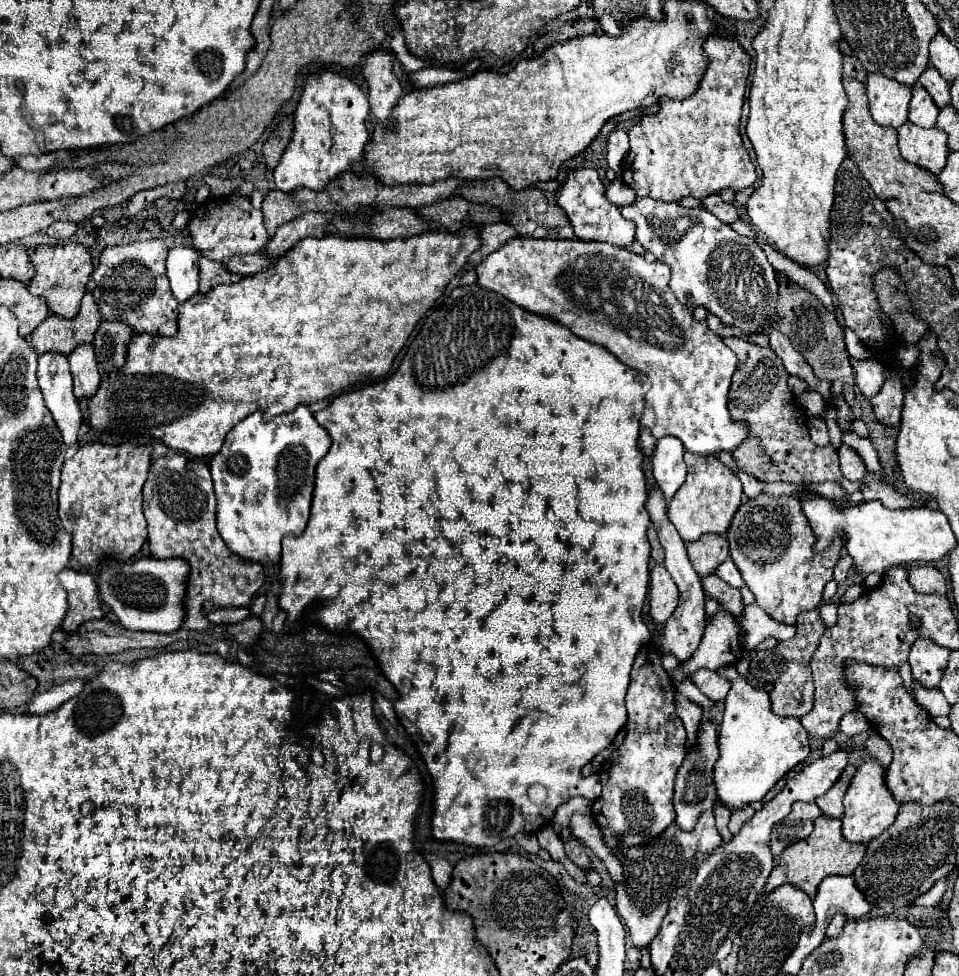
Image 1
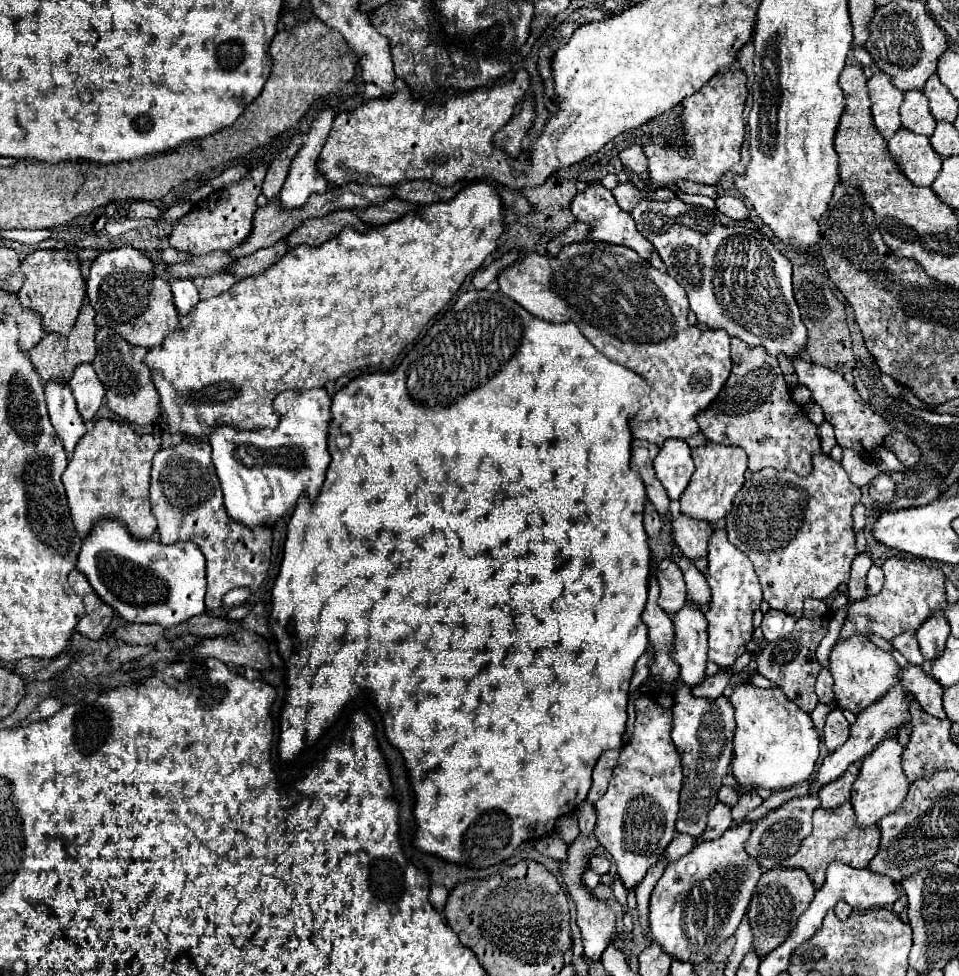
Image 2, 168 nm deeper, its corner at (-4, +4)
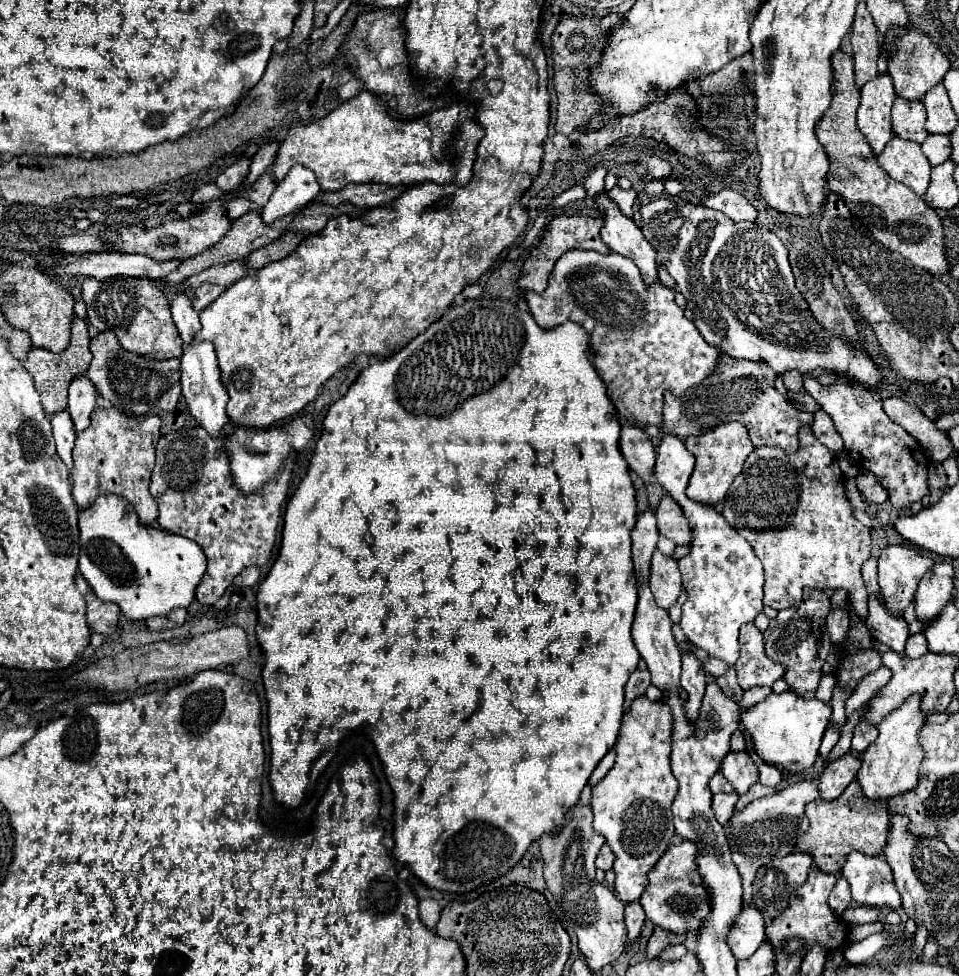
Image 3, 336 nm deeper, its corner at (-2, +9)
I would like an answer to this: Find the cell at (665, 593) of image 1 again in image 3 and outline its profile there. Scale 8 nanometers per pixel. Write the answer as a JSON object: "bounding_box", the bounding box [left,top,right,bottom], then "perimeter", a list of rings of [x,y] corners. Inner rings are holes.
{"bounding_box":[649,551,683,609],"perimeter":[[[655,551],[653,559],[651,559],[649,587],[651,587],[653,597],[655,597],[659,607],[669,609],[671,605],[675,605],[679,595],[681,595],[681,591],[683,591],[683,583],[681,583],[681,573],[679,573],[677,561],[667,557],[667,555],[663,555],[661,551]]]}

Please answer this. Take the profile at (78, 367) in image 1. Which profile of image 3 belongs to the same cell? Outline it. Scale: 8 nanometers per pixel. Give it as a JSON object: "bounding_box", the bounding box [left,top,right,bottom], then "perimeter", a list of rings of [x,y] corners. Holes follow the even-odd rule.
{"bounding_box":[69,375,97,431],"perimeter":[[[79,375],[71,381],[69,413],[77,431],[83,431],[89,427],[89,415],[95,409],[95,399],[97,399],[97,389],[85,375]]]}

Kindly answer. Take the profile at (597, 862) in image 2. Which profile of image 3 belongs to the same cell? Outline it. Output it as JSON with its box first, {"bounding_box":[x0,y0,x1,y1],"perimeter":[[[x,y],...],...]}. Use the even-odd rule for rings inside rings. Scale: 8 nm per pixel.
{"bounding_box":[595,845,613,871],"perimeter":[[[607,845],[601,847],[601,851],[599,851],[597,859],[595,859],[595,865],[597,865],[599,869],[603,869],[603,871],[611,869],[611,865],[613,865],[613,851],[611,851]]]}

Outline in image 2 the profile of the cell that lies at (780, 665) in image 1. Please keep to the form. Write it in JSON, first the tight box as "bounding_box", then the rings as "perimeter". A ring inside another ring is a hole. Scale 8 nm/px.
{"bounding_box":[757,598,833,714],"perimeter":[[[807,598],[805,606],[803,606],[803,618],[797,620],[795,630],[791,634],[787,634],[785,638],[765,642],[757,656],[757,672],[761,676],[773,680],[785,692],[785,696],[807,714],[813,712],[813,708],[819,702],[817,694],[815,694],[815,678],[819,676],[821,666],[815,658],[815,650],[817,650],[821,638],[827,634],[831,616],[833,616],[833,612],[825,600]]]}

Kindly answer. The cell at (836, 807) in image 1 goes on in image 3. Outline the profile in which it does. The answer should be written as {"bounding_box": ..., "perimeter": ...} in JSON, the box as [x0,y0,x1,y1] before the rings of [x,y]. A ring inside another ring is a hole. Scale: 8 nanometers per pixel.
{"bounding_box":[817,753,861,801],"perimeter":[[[851,753],[827,763],[825,771],[821,773],[819,783],[817,783],[821,799],[825,799],[825,801],[837,799],[845,791],[845,787],[851,781],[855,781],[855,773],[859,767],[861,767],[861,761]]]}

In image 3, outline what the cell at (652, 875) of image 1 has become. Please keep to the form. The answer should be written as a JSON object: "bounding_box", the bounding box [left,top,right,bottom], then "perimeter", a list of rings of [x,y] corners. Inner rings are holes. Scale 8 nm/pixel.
{"bounding_box":[713,793,739,825],"perimeter":[[[733,793],[733,795],[713,795],[713,813],[715,813],[715,817],[721,825],[725,825],[731,819],[731,815],[735,811],[737,797],[739,797],[737,793]]]}

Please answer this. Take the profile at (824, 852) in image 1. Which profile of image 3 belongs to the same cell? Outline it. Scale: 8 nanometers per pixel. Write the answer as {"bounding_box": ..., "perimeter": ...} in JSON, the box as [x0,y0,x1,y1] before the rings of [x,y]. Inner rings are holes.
{"bounding_box":[797,781,889,873],"perimeter":[[[853,781],[843,791],[843,795],[831,803],[823,799],[809,803],[805,813],[809,817],[809,829],[799,837],[797,849],[809,853],[823,873],[837,873],[837,869],[841,869],[845,857],[851,851],[859,851],[863,855],[873,857],[879,855],[885,847],[889,833],[887,803],[865,801],[865,797],[861,797],[861,787],[857,785],[857,781]]]}

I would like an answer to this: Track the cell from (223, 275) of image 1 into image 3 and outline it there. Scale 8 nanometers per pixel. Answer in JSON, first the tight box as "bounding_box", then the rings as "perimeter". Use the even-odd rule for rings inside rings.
{"bounding_box":[193,283,225,311],"perimeter":[[[203,283],[201,287],[195,289],[193,307],[195,307],[197,311],[203,311],[209,303],[213,303],[213,301],[223,293],[223,289],[225,289],[225,287],[221,287],[221,285]]]}

